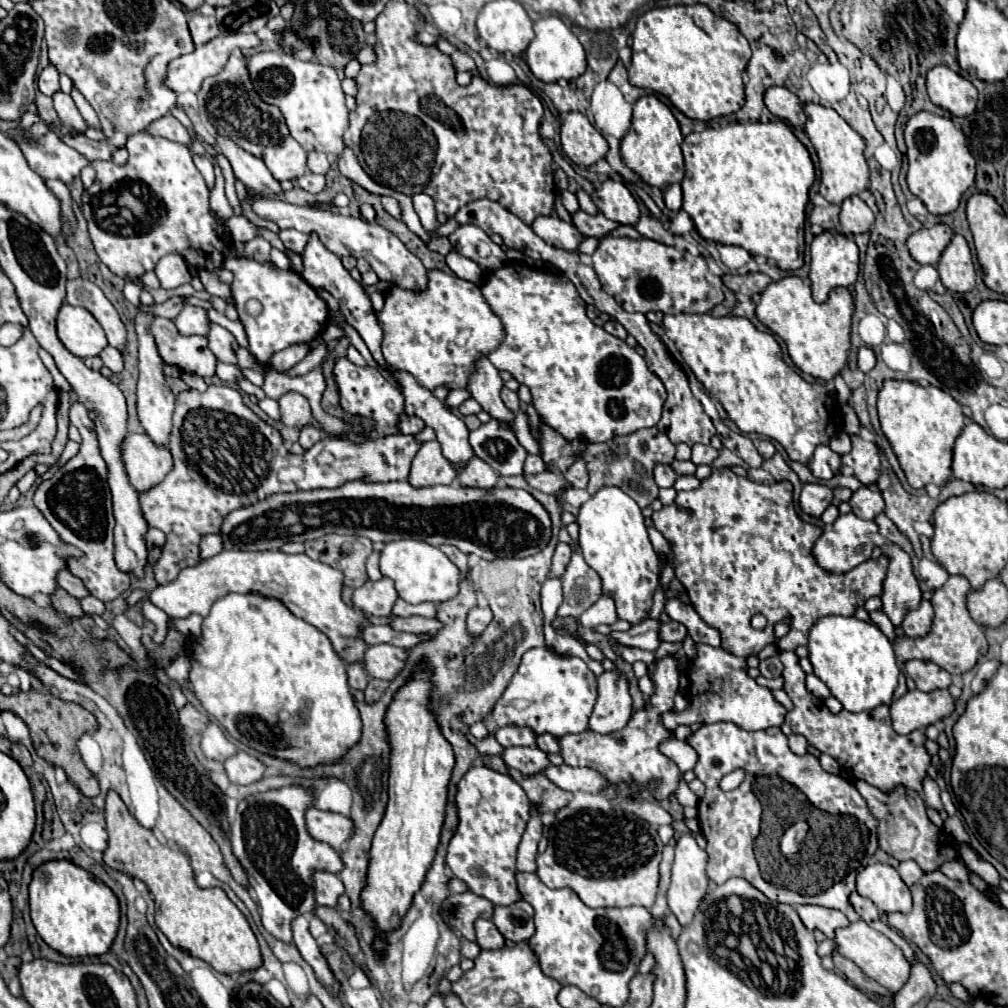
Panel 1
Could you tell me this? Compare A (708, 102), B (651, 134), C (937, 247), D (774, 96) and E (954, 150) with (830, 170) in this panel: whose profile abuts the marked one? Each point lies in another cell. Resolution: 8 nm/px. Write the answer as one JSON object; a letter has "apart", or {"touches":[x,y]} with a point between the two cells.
{"A":"apart","B":"apart","C":"apart","D":{"touches":[805,115]},"E":"apart"}

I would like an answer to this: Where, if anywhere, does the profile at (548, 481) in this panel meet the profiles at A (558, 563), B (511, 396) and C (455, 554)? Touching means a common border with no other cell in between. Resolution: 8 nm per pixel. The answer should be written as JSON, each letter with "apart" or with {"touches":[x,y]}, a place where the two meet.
{"A":"apart","B":"apart","C":"apart"}

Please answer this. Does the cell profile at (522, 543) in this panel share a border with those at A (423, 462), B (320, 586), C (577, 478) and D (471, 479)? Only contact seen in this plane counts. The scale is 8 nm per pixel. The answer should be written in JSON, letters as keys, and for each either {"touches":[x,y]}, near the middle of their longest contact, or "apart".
{"A":{"touches":[428,486]},"B":{"touches":[251,550]},"C":"apart","D":{"touches":[477,487]}}

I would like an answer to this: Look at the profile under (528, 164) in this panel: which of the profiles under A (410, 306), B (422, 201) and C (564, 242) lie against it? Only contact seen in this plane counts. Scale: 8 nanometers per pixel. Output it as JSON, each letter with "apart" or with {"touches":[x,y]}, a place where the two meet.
{"A":"apart","B":{"touches":[429,196]},"C":{"touches":[542,216]}}

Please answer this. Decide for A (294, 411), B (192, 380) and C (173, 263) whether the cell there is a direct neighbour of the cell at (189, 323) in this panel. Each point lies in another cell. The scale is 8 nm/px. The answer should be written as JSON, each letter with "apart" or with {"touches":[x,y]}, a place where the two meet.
{"A":"apart","B":"apart","C":"apart"}

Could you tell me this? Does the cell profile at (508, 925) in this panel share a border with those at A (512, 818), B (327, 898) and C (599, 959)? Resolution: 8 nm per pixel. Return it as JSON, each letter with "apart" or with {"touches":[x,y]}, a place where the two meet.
{"A":{"touches":[508,904]},"B":"apart","C":{"touches":[532,916]}}

